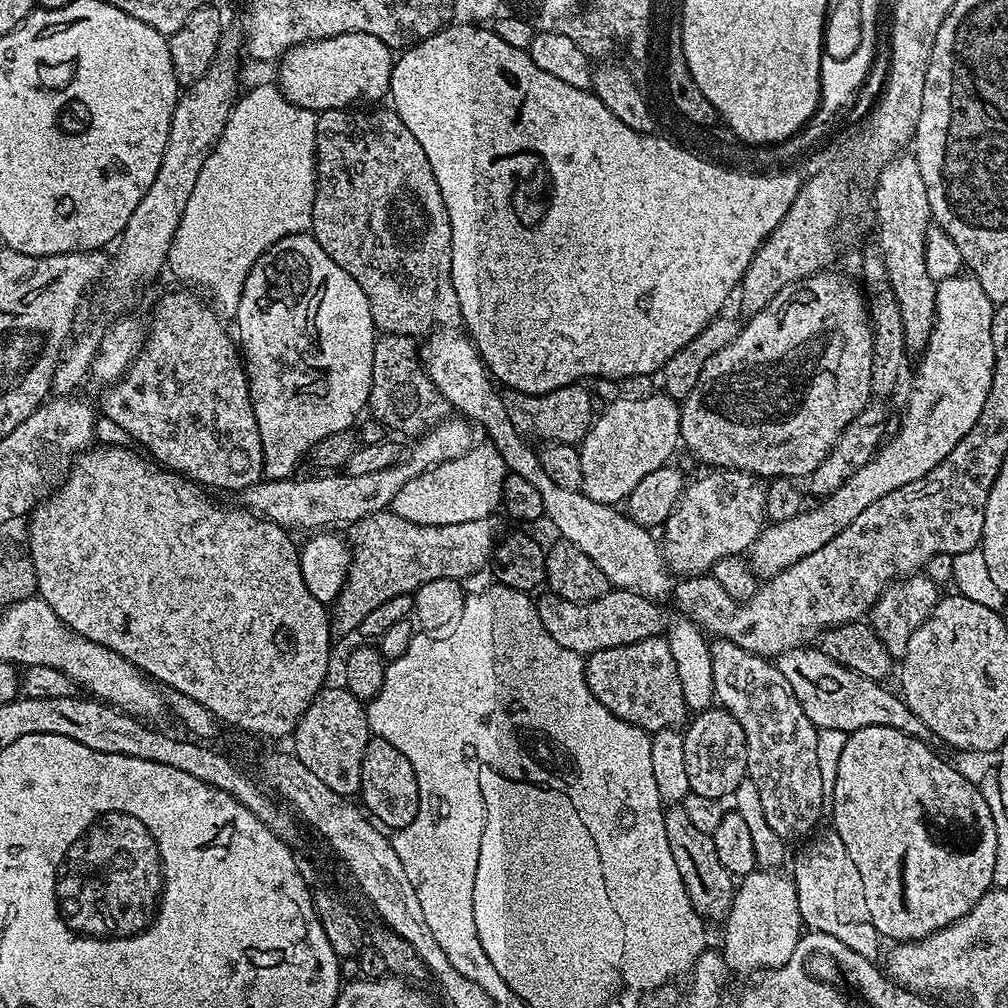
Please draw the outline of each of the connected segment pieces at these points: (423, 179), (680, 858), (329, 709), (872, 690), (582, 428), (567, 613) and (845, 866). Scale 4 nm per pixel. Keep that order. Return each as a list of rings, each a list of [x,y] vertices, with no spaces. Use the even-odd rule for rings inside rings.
[[[353,106],[351,108],[331,108],[319,113],[316,117],[316,193],[312,203],[312,227],[310,235],[316,239],[318,246],[362,286],[362,294],[370,302],[370,314],[374,326],[381,333],[393,332],[413,338],[424,338],[436,329],[455,329],[461,323],[458,293],[454,290],[452,277],[452,239],[450,238],[450,218],[446,214],[446,202],[442,202],[442,190],[438,190],[438,178],[434,178],[434,170],[430,170],[430,158],[426,158],[426,150],[418,146],[414,134],[406,130],[406,122],[398,118],[391,107],[385,106]]]
[[[680,804],[671,805],[665,811],[664,825],[670,854],[677,863],[678,874],[681,874],[687,893],[690,894],[691,904],[704,919],[723,921],[732,908],[736,884],[722,862],[718,861],[718,850],[714,847],[711,834],[698,830]]]
[[[325,686],[296,724],[294,754],[302,766],[307,766],[323,784],[330,786],[334,794],[352,798],[360,791],[363,751],[369,737],[368,713],[362,701],[347,687]]]
[[[805,646],[786,650],[775,657],[775,666],[782,670],[782,678],[790,682],[790,690],[794,690],[794,698],[806,710],[806,718],[817,728],[840,730],[846,733],[857,732],[866,726],[890,726],[894,730],[902,730],[910,738],[918,738],[918,742],[929,745],[936,750],[942,741],[918,714],[906,706],[906,702],[895,691],[892,692],[881,681],[871,680],[830,658],[821,652],[819,647]]]
[[[583,383],[571,384],[537,396],[508,390],[503,393],[503,399],[505,408],[509,412],[510,422],[523,437],[537,436],[540,442],[576,446],[587,434],[594,419],[594,411],[592,412],[594,396],[589,389],[588,393],[584,388],[587,387]]]
[[[629,589],[610,590],[602,598],[582,604],[544,594],[541,600],[535,601],[535,606],[538,618],[542,618],[542,626],[546,626],[546,634],[550,634],[558,646],[581,654],[642,642],[651,636],[661,635],[666,628],[666,617],[660,613],[661,605]]]
[[[830,826],[817,829],[804,843],[795,862],[792,877],[795,882],[795,890],[798,894],[798,906],[801,923],[809,930],[828,934],[832,938],[838,938],[845,943],[848,949],[861,954],[868,961],[875,963],[880,952],[882,938],[874,926],[870,916],[870,910],[866,905],[866,894],[863,891],[862,876],[855,866],[854,860],[850,858],[849,850],[841,835]]]

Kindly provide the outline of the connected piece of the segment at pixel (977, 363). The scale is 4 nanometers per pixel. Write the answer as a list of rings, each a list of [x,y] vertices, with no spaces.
[[[971,274],[950,276],[937,283],[936,321],[923,352],[919,353],[920,365],[916,368],[916,377],[913,378],[912,389],[908,392],[908,405],[904,408],[900,429],[893,436],[891,433],[881,443],[875,456],[870,462],[866,462],[866,466],[862,466],[862,470],[858,470],[842,486],[838,486],[838,490],[823,497],[817,508],[801,510],[789,521],[769,523],[763,529],[750,547],[750,555],[752,554],[750,567],[757,577],[777,576],[794,562],[814,554],[814,550],[822,550],[822,546],[826,546],[830,538],[846,530],[846,526],[850,526],[850,522],[854,522],[854,518],[858,518],[858,514],[862,514],[862,510],[866,510],[870,502],[878,502],[882,494],[890,494],[890,490],[898,490],[898,486],[906,486],[906,482],[915,482],[930,474],[930,470],[941,464],[946,454],[950,454],[950,450],[954,450],[954,446],[958,446],[958,442],[962,442],[962,438],[966,438],[966,434],[974,430],[978,414],[982,414],[982,406],[986,406],[994,374],[993,311],[992,299],[988,297],[986,290],[982,290],[975,276]]]

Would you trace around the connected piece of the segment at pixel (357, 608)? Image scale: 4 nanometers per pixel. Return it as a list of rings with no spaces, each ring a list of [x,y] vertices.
[[[375,512],[351,525],[351,568],[331,605],[330,631],[333,637],[348,636],[371,612],[376,612],[387,600],[416,589],[432,579],[466,581],[479,568],[489,567],[496,551],[500,532],[499,515],[481,520],[464,520],[460,524],[415,524],[397,512]]]

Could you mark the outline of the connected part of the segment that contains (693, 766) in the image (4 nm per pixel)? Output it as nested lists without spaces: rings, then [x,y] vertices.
[[[711,706],[704,712],[695,713],[683,733],[686,778],[690,778],[690,791],[710,799],[731,797],[739,783],[748,775],[746,734],[740,723],[728,713],[727,708]]]

